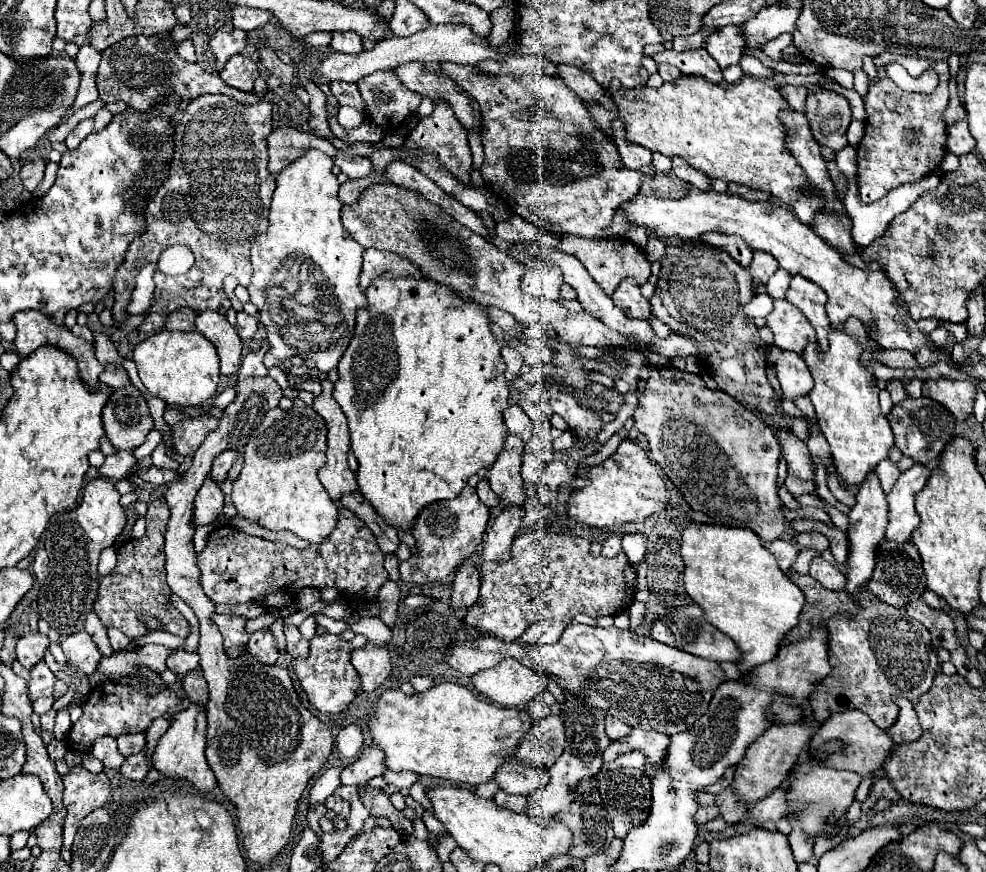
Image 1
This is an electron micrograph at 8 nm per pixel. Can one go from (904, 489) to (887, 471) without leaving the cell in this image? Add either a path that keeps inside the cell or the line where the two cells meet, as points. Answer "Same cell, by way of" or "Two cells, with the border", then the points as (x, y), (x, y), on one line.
Two cells, with the border (887, 496), (888, 493), (892, 492), (892, 489), (894, 488), (894, 485), (896, 484), (896, 481), (900, 478), (901, 474)

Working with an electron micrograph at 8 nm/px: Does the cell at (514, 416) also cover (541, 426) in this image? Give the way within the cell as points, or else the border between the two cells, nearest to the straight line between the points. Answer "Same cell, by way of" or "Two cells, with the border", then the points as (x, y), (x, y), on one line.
Two cells, with the border (518, 405), (524, 410), (524, 413), (528, 415), (530, 421), (532, 422), (532, 436), (531, 439), (525, 444)

